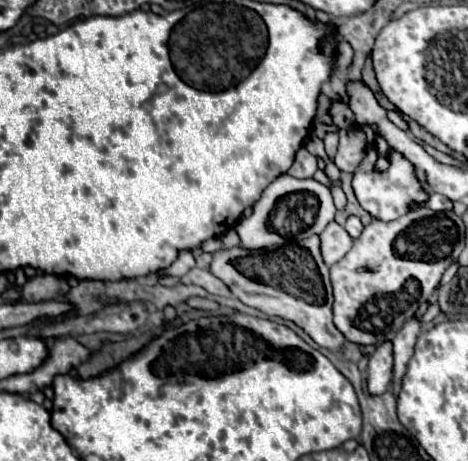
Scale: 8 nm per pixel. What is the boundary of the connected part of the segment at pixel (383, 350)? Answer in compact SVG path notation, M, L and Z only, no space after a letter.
M383 341L377 345L375 353L369 357L369 393L381 395L389 389L393 377L393 345L391 341Z

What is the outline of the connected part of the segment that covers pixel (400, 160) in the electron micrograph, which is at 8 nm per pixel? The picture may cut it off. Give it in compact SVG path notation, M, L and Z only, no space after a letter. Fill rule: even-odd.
M373 147L365 153L365 159L357 165L353 171L353 191L359 201L359 205L381 221L393 221L401 217L403 213L411 211L411 203L425 203L429 199L429 193L419 185L419 179L415 177L415 167L411 161L407 161L399 151L389 149L389 167L385 171L375 169L375 163L379 159L379 151Z

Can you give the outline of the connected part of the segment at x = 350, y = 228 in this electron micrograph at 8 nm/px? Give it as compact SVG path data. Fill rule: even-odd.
M349 215L349 217L347 217L347 223L345 223L345 229L347 229L347 233L349 233L353 239L357 239L357 237L361 235L361 231L363 231L363 225L361 225L359 217Z

